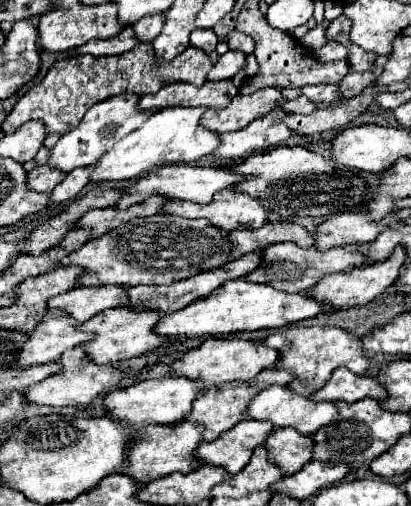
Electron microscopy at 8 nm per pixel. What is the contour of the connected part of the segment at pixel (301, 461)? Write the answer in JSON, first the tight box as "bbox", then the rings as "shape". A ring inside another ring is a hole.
{"bbox":[265,429,313,475],"shape":[[[273,429],[265,441],[265,449],[269,449],[269,461],[273,465],[285,475],[293,475],[311,461],[313,439],[295,429]]]}

